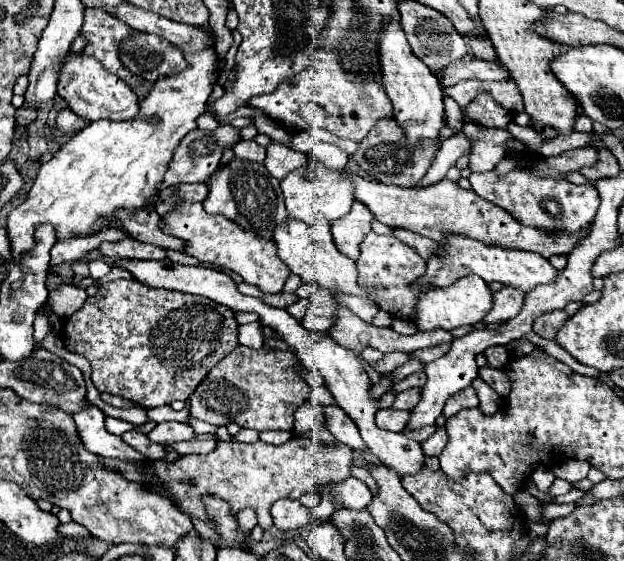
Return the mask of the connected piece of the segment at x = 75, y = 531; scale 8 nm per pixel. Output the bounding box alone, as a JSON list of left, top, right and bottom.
[57,523,91,539]

